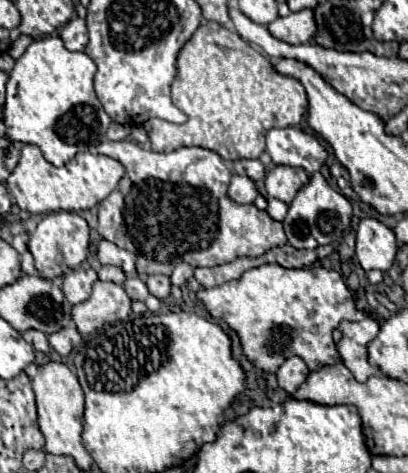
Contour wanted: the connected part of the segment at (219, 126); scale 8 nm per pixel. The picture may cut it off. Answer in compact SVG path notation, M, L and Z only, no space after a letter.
M204 21L194 37L184 45L178 57L178 75L172 83L172 103L188 115L188 121L184 125L158 119L146 121L144 129L152 141L152 149L168 153L180 147L204 147L216 151L224 161L258 159L266 151L266 133L270 129L294 127L308 111L306 91L296 77L278 73L266 55L258 53L234 31L228 31L216 21Z

